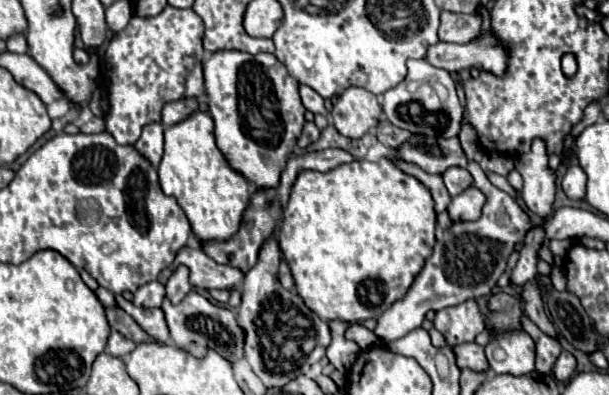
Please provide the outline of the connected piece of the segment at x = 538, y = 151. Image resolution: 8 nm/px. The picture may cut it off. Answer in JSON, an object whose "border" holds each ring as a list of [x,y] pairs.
{"border":[[[535,139],[531,143],[531,151],[515,159],[515,169],[525,181],[523,199],[527,207],[545,219],[551,213],[555,199],[555,169],[549,167],[547,143],[543,139]]]}

